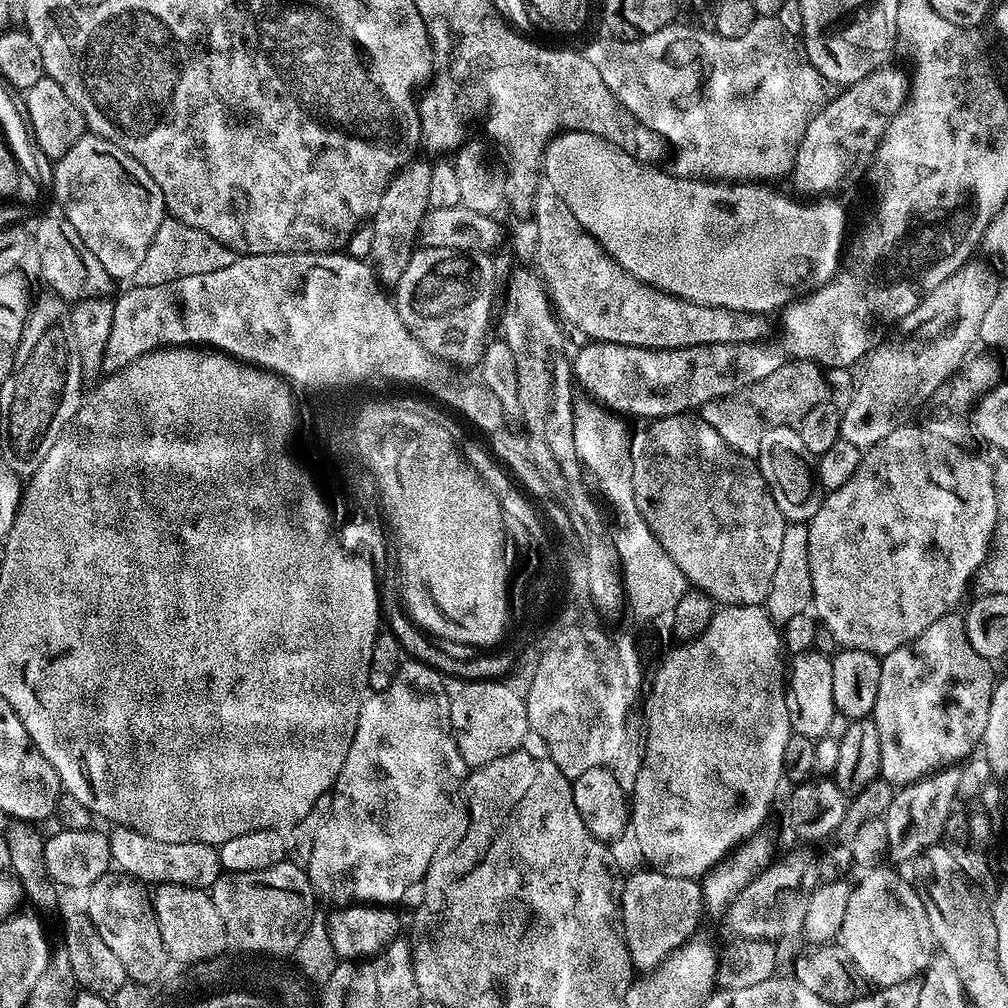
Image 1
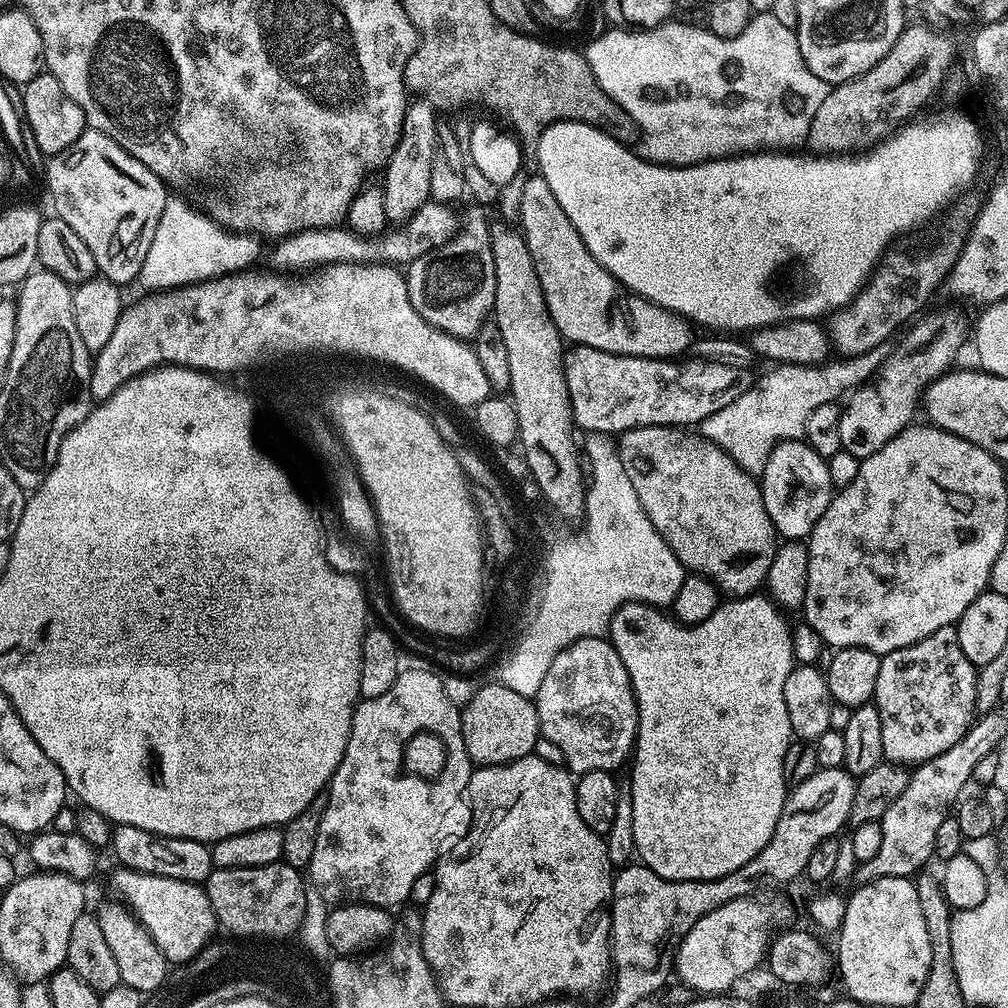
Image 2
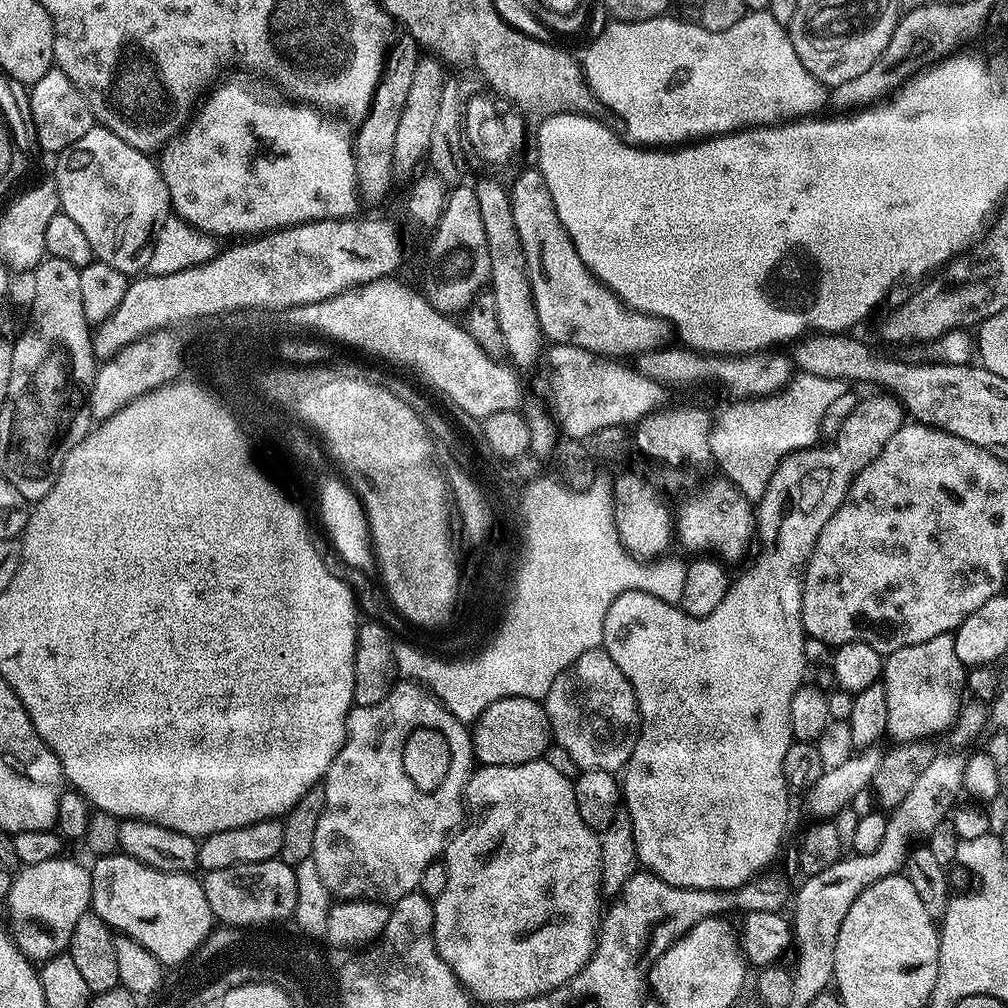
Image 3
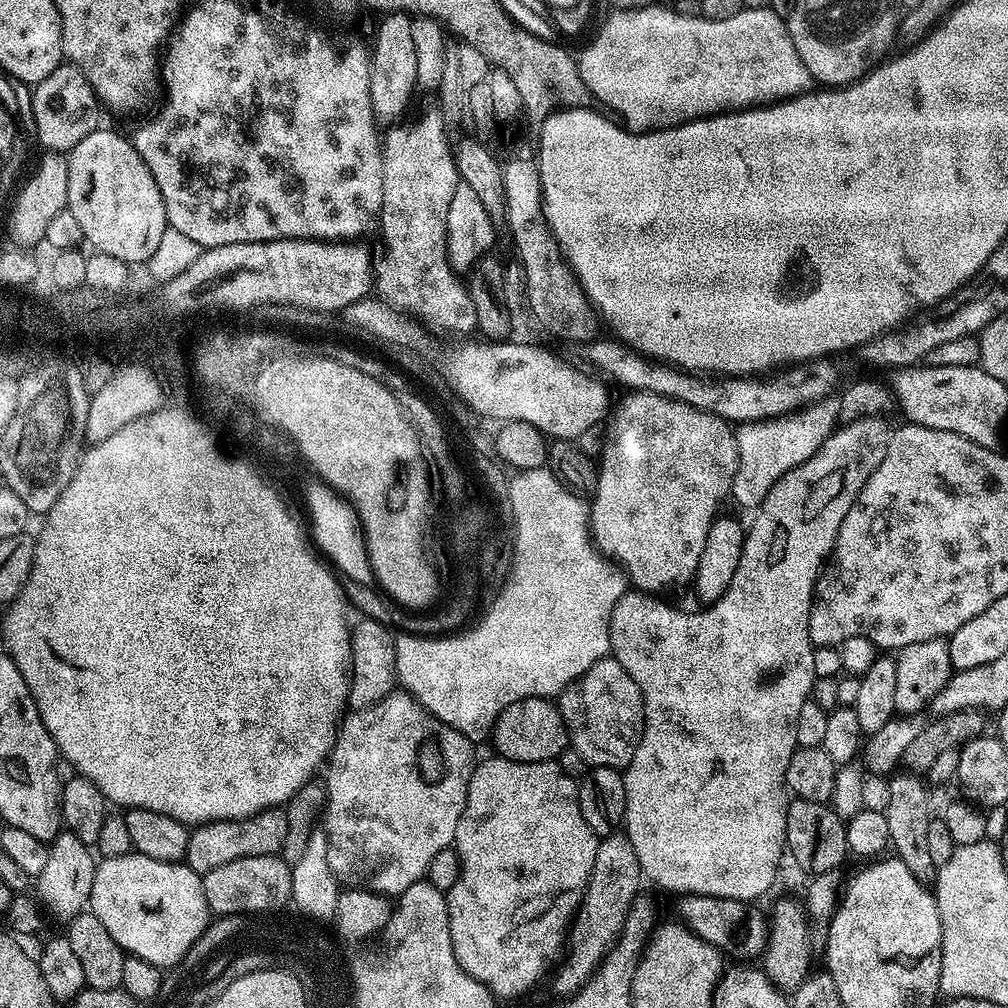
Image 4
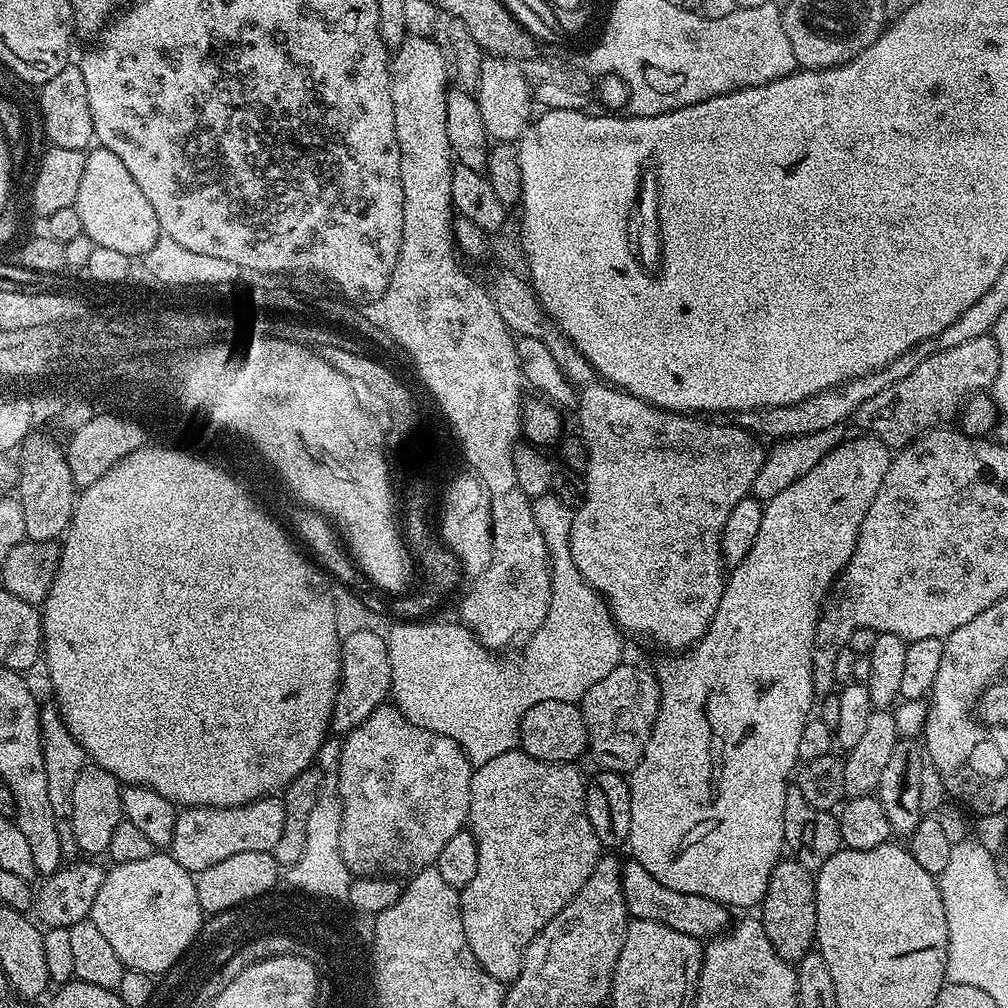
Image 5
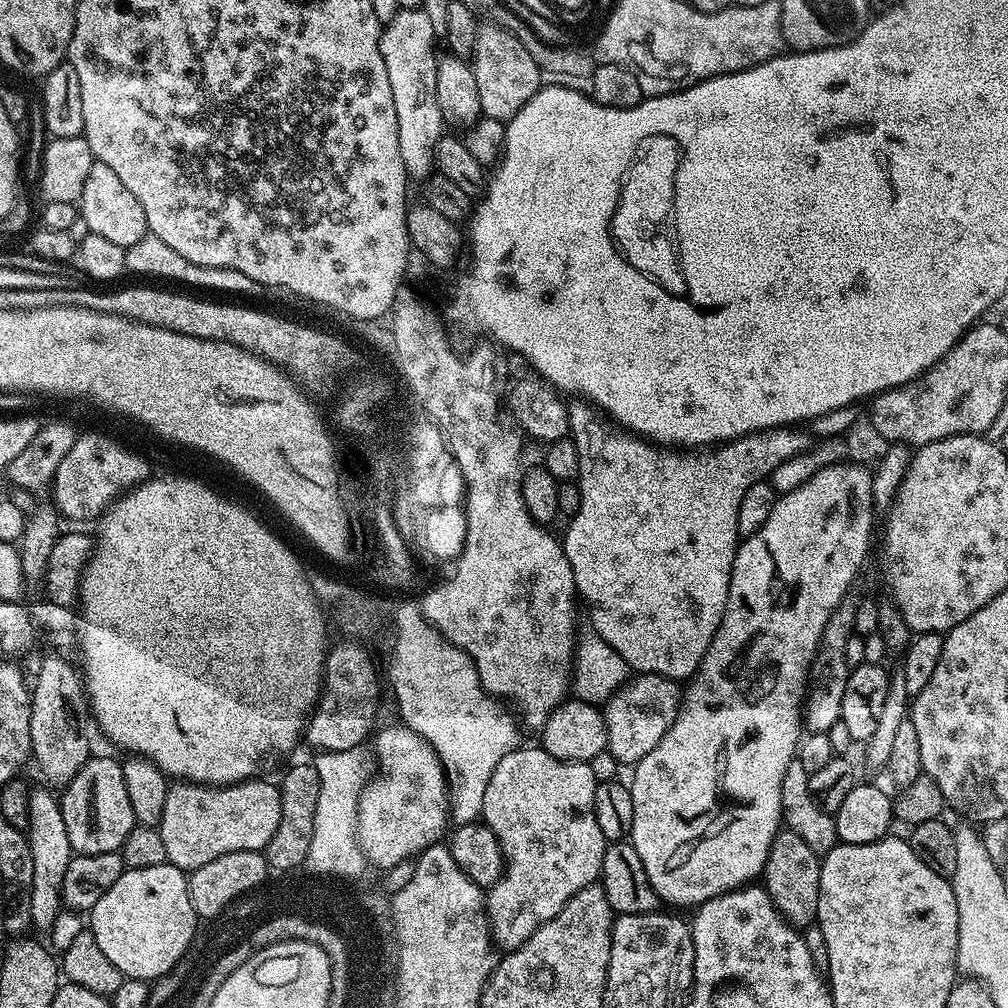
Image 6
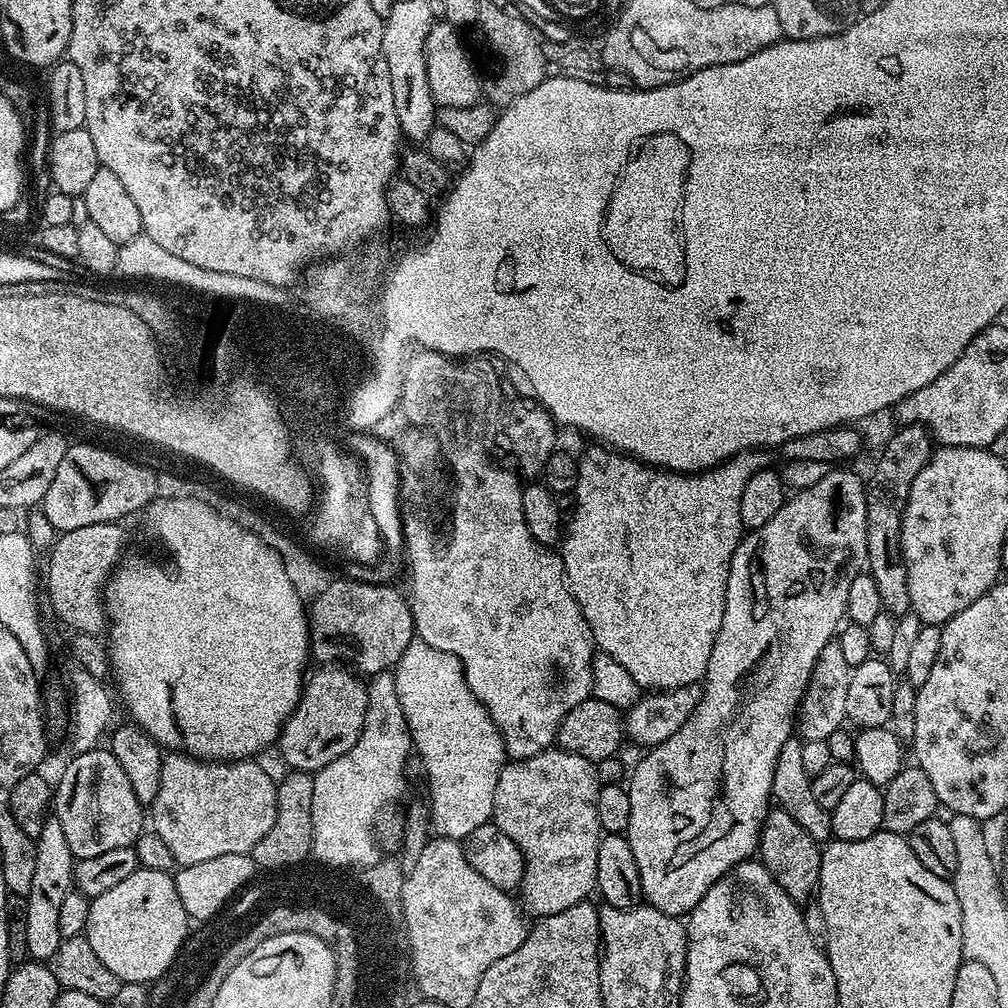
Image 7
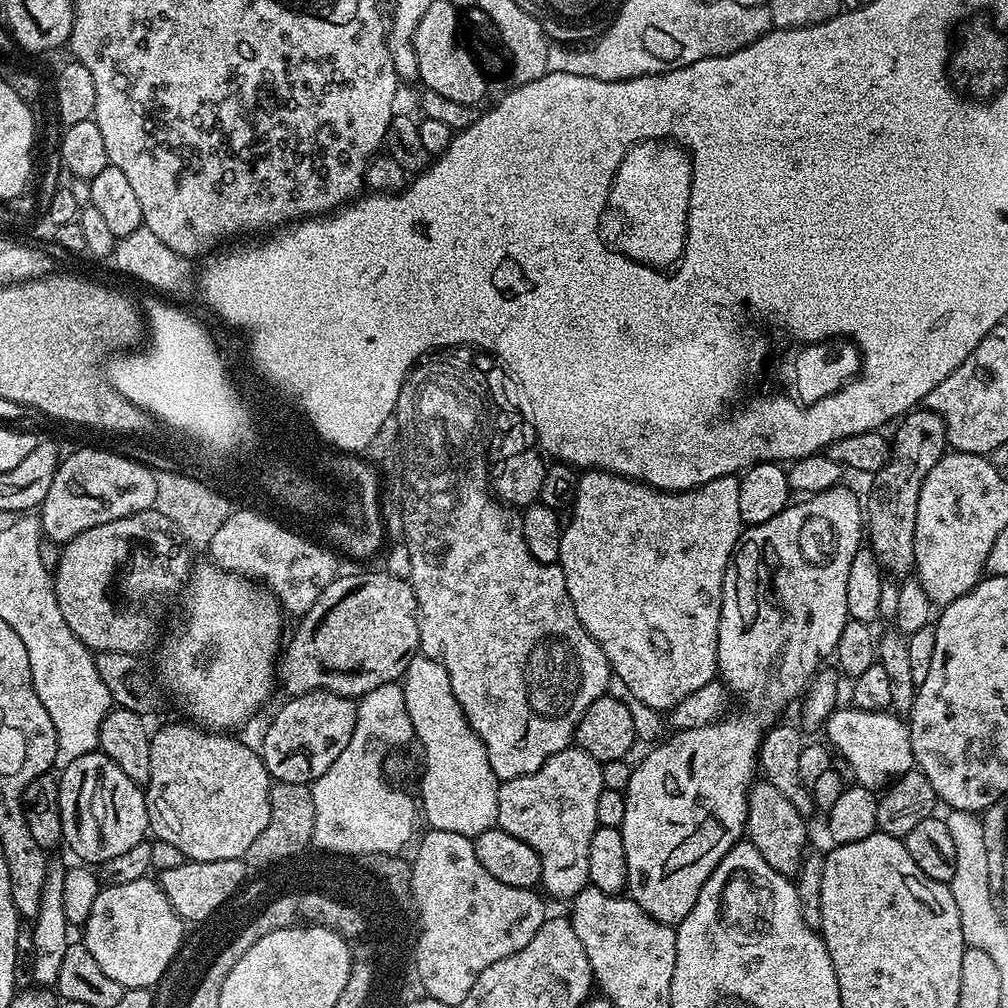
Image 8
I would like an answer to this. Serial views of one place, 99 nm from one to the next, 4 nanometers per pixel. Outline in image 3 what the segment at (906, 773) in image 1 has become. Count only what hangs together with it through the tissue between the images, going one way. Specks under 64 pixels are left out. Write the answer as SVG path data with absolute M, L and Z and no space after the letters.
M953 633L938 634L926 642L887 653L883 661L882 683L886 690L887 735L893 736L893 741L923 740L935 737L938 732L945 733L956 722L956 713L962 703L960 688L962 692L966 684L966 665L954 651Z

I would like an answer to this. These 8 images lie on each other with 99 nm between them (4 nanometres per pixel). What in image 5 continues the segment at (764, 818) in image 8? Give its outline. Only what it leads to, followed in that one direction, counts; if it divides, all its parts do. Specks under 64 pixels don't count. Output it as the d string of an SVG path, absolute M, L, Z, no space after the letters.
M781 858L770 874L766 894L758 908L758 919L764 925L766 938L783 960L799 962L816 942L816 878L813 869L791 858Z

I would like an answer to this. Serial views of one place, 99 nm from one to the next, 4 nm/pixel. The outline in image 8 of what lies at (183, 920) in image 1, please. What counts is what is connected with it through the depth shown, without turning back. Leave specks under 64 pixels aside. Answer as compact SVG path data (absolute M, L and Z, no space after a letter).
M143 878L125 884L109 883L94 898L94 910L82 926L82 942L94 954L98 966L125 990L151 989L165 976L186 939L186 924L174 910L155 879Z

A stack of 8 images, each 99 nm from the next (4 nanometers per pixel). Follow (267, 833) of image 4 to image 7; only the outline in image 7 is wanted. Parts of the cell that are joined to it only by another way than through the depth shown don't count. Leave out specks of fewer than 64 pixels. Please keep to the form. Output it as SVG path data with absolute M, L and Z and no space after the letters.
M172 750L165 755L162 782L158 782L158 798L150 805L151 831L166 842L173 861L183 866L194 862L210 862L222 854L251 853L252 847L274 826L277 781L255 759L231 762L209 762Z

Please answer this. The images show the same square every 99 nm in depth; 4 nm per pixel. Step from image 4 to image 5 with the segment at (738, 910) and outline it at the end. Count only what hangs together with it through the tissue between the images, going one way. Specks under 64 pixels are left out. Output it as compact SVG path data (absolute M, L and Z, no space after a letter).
M628 858L620 869L622 874L622 898L626 898L626 910L632 920L649 920L658 922L676 930L678 934L693 936L704 942L713 936L720 935L729 927L729 909L710 898L702 898L702 894L682 894L678 890L670 890L670 886L662 886L646 866L637 860Z

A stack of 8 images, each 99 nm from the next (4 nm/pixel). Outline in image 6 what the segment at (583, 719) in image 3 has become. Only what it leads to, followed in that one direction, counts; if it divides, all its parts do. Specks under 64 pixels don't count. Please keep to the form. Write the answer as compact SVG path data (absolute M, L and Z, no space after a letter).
M641 672L633 675L609 697L602 708L608 739L606 750L616 759L617 765L634 766L642 758L646 758L646 754L650 754L654 746L658 746L662 734L666 734L676 717L681 695L682 688L677 681Z

